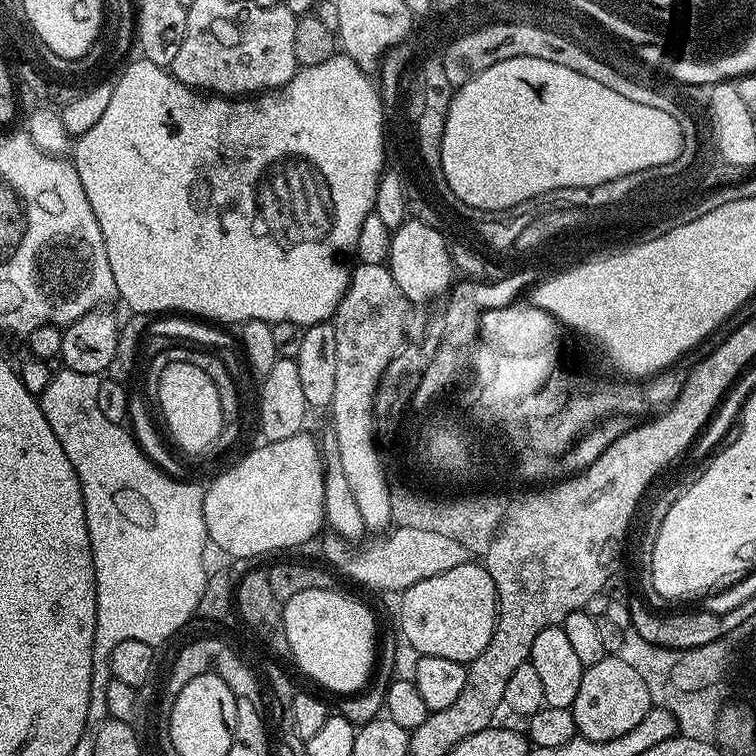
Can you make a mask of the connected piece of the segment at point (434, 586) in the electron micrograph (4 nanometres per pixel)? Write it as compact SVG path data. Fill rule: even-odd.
M469 562L446 574L434 574L434 578L405 588L399 600L400 632L420 656L450 658L450 662L467 666L486 650L486 642L494 634L496 587L483 563Z

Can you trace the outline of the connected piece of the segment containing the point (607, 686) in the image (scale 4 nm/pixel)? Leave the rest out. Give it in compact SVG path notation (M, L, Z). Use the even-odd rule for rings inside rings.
M605 654L602 662L594 662L594 666L585 668L582 674L582 686L578 686L578 698L574 698L571 707L576 731L583 739L594 742L618 738L646 718L654 704L652 698L653 693L633 666L622 662L618 655Z

